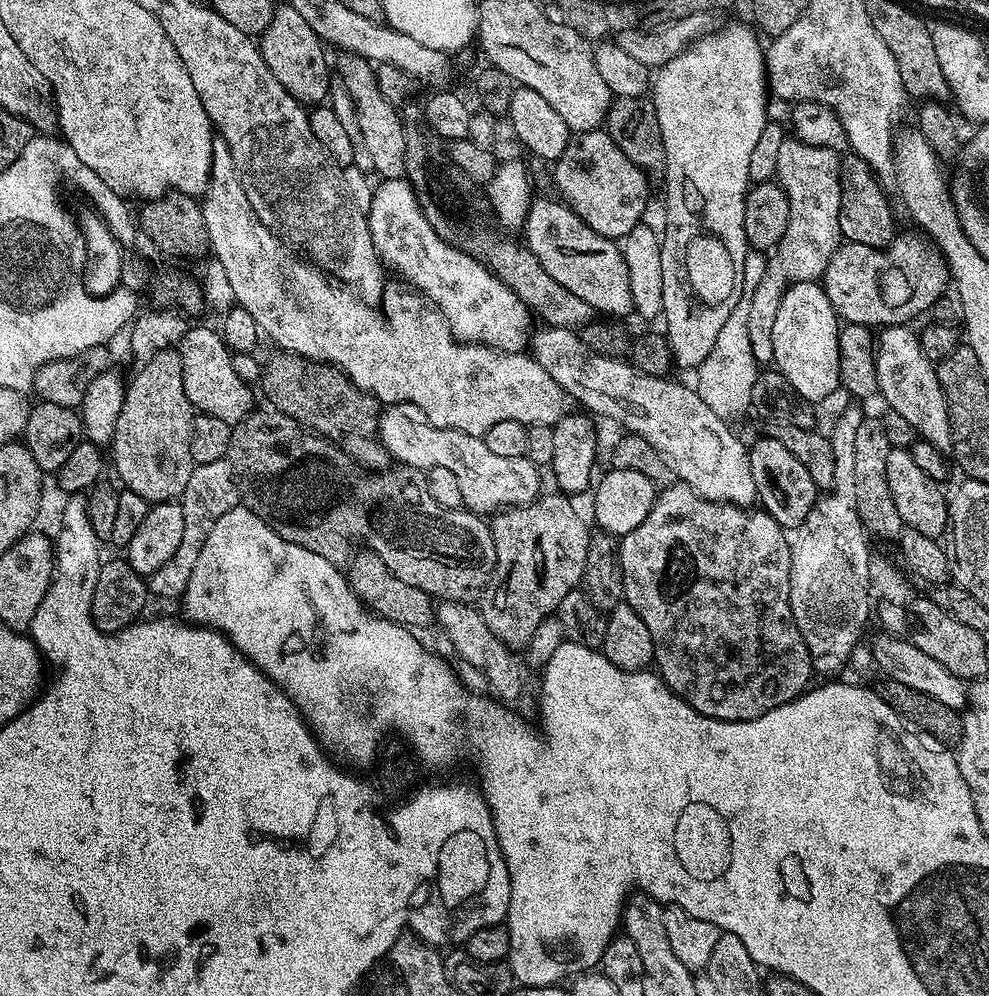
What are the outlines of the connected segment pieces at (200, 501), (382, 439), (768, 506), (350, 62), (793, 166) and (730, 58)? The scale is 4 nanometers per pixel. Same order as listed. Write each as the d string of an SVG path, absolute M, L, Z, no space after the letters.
M227 459L195 465L190 474L190 482L186 482L186 490L178 503L182 506L184 516L182 543L178 545L178 550L169 562L148 578L149 593L153 597L158 596L166 600L183 597L190 582L190 574L194 574L194 566L198 563L198 554L202 554L202 546L206 546L210 530L214 530L214 522L218 522L222 514L241 503L240 491L236 479L232 477L232 467Z
M390 404L387 405L381 411L375 425L375 431L378 433L378 439L380 444L385 450L387 450L389 457L393 461L399 462L401 465L407 466L409 468L418 468L421 470L427 470L433 468L435 464L438 466L446 466L446 470L451 470L454 474L454 478L458 478L458 487L462 489L462 498L464 499L463 507L465 509L471 510L477 514L487 514L495 513L497 510L503 510L506 508L514 508L521 504L531 504L533 500L537 499L541 495L542 489L540 489L540 472L541 469L537 465L532 464L526 458L502 458L498 454L493 454L486 446L486 442L483 438L478 436L471 436L465 432L459 432L457 428L439 428L434 426L428 421L422 414L422 410L418 410L414 404Z
M765 435L764 440L756 440L748 448L748 461L750 462L750 474L754 474L754 486L756 487L756 499L759 507L773 516L785 530L795 530L810 514L810 510L816 505L818 489L816 483L810 478L810 470L782 446L775 436Z
M344 54L340 57L340 76L344 88L357 107L359 127L362 129L363 141L366 142L367 152L371 153L374 162L374 173L386 180L399 180L404 176L406 150L410 143L409 133L404 133L404 124L396 113L397 105L384 97L376 80L373 65L361 56Z
M795 138L784 139L778 149L775 179L786 194L790 214L786 234L782 234L779 244L767 257L768 269L765 270L760 285L753 292L751 289L746 300L748 350L757 365L768 366L773 363L773 323L784 292L791 284L819 281L828 265L828 259L835 254L841 243L839 210L842 172L838 167L838 158L836 162L836 156L837 153L833 149L801 144Z
M728 24L717 27L716 31L708 33L700 40L695 40L693 44L689 44L684 51L680 52L674 58L670 58L670 62L666 62L655 73L654 79L650 84L650 99L654 110L658 114L658 126L662 126L662 142L664 143L664 170L662 173L662 185L664 184L664 232L662 228L662 235L660 236L660 253L662 254L662 326L663 331L676 332L676 336L680 336L680 340L708 340L708 349L714 350L714 342L718 342L718 333L721 332L722 326L726 326L726 318L730 318L730 314L734 314L734 310L742 303L746 296L746 288L744 292L744 252L746 253L746 245L744 242L744 194L746 185L749 183L748 167L750 166L750 154L754 150L754 146L758 142L759 135L762 134L765 124L769 123L770 116L768 116L768 100L770 101L770 89L768 86L768 77L766 75L766 52L760 44L756 41L757 33L746 28L742 24Z

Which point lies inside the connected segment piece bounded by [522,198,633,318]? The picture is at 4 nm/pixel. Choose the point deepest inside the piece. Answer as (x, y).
(590, 266)

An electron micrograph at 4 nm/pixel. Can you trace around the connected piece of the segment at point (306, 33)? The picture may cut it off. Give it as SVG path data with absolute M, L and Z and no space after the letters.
M280 6L273 11L270 26L259 37L258 47L270 74L295 100L305 106L316 106L329 95L328 60L324 57L326 44L294 10Z

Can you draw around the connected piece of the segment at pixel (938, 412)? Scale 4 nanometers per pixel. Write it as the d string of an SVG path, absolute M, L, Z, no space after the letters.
M894 324L883 329L884 332L881 336L877 335L874 340L874 355L876 357L876 387L878 389L879 395L884 395L884 400L888 403L887 407L891 411L902 414L902 418L906 418L906 422L910 422L910 426L914 426L917 437L926 442L930 442L934 446L938 446L938 450L945 454L951 453L952 450L952 435L950 434L950 420L948 418L948 411L946 410L946 398L942 394L942 388L938 382L938 374L936 373L936 364L926 358L926 354L922 350L920 345L919 335L914 331L911 332L911 327L905 326L903 324Z

